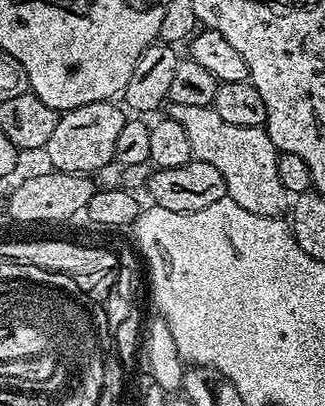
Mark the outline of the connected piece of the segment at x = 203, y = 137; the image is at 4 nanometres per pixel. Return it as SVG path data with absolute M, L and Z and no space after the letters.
M169 104L167 109L167 116L172 117L174 123L182 123L186 130L193 158L210 163L210 167L215 167L221 172L222 179L226 179L227 200L238 203L238 207L246 207L246 211L254 211L254 215L280 217L283 209L285 212L286 194L282 179L278 179L278 150L267 128L234 127L234 123L226 123L211 105L186 107Z

